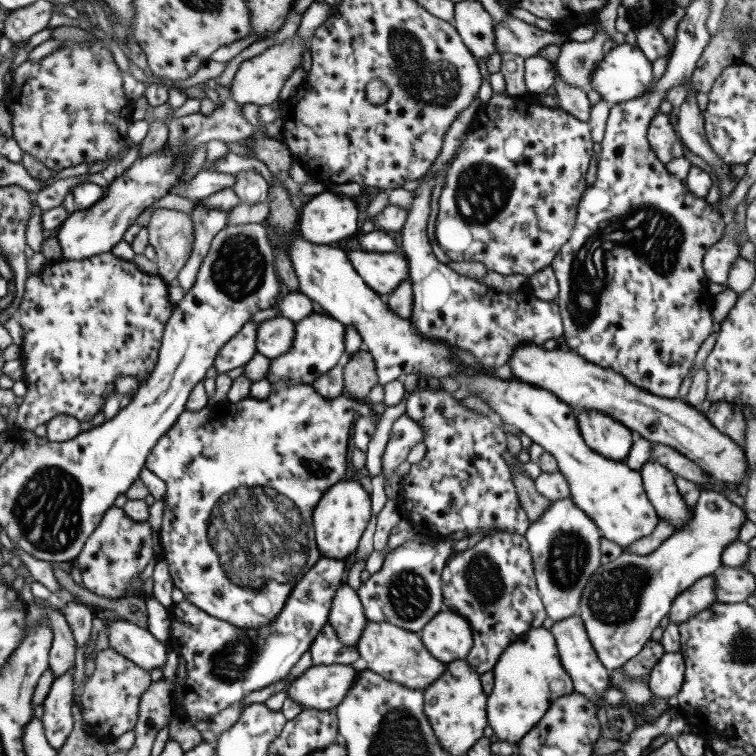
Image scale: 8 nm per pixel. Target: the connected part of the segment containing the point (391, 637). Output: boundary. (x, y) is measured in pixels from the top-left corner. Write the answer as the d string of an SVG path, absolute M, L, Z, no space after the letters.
M367 621L367 627L363 630L361 639L357 644L360 658L367 662L367 669L375 672L392 682L397 682L406 688L424 691L435 680L438 680L447 669L447 663L434 658L428 652L420 638L420 633L410 632L398 628L389 622Z

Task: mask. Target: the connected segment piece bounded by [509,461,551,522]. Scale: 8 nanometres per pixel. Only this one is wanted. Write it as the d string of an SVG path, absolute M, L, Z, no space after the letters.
M518 461L509 467L521 508L527 514L530 522L538 520L546 507L551 505L551 500L536 490L534 479L523 471L523 466Z

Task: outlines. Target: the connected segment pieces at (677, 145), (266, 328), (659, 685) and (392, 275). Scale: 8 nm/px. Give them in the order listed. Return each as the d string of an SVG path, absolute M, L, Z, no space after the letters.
M658 113L650 123L647 139L656 156L664 163L684 155L677 128L666 113Z
M276 317L258 324L257 352L266 358L278 358L286 354L294 342L294 322Z
M681 649L678 652L665 652L648 675L649 687L653 696L658 698L675 697L681 689L685 675L685 664Z
M348 250L346 256L368 288L380 296L388 296L410 277L402 252L366 252Z

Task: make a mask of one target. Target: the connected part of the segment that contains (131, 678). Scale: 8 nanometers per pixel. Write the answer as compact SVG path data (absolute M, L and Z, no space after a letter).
M112 647L101 650L95 658L95 663L94 672L87 678L87 682L83 686L81 700L76 709L78 718L82 721L84 732L94 738L106 736L114 739L123 737L125 733L132 733L136 727L142 695L151 685L150 671L136 666L134 662L128 660L122 654L118 654Z

